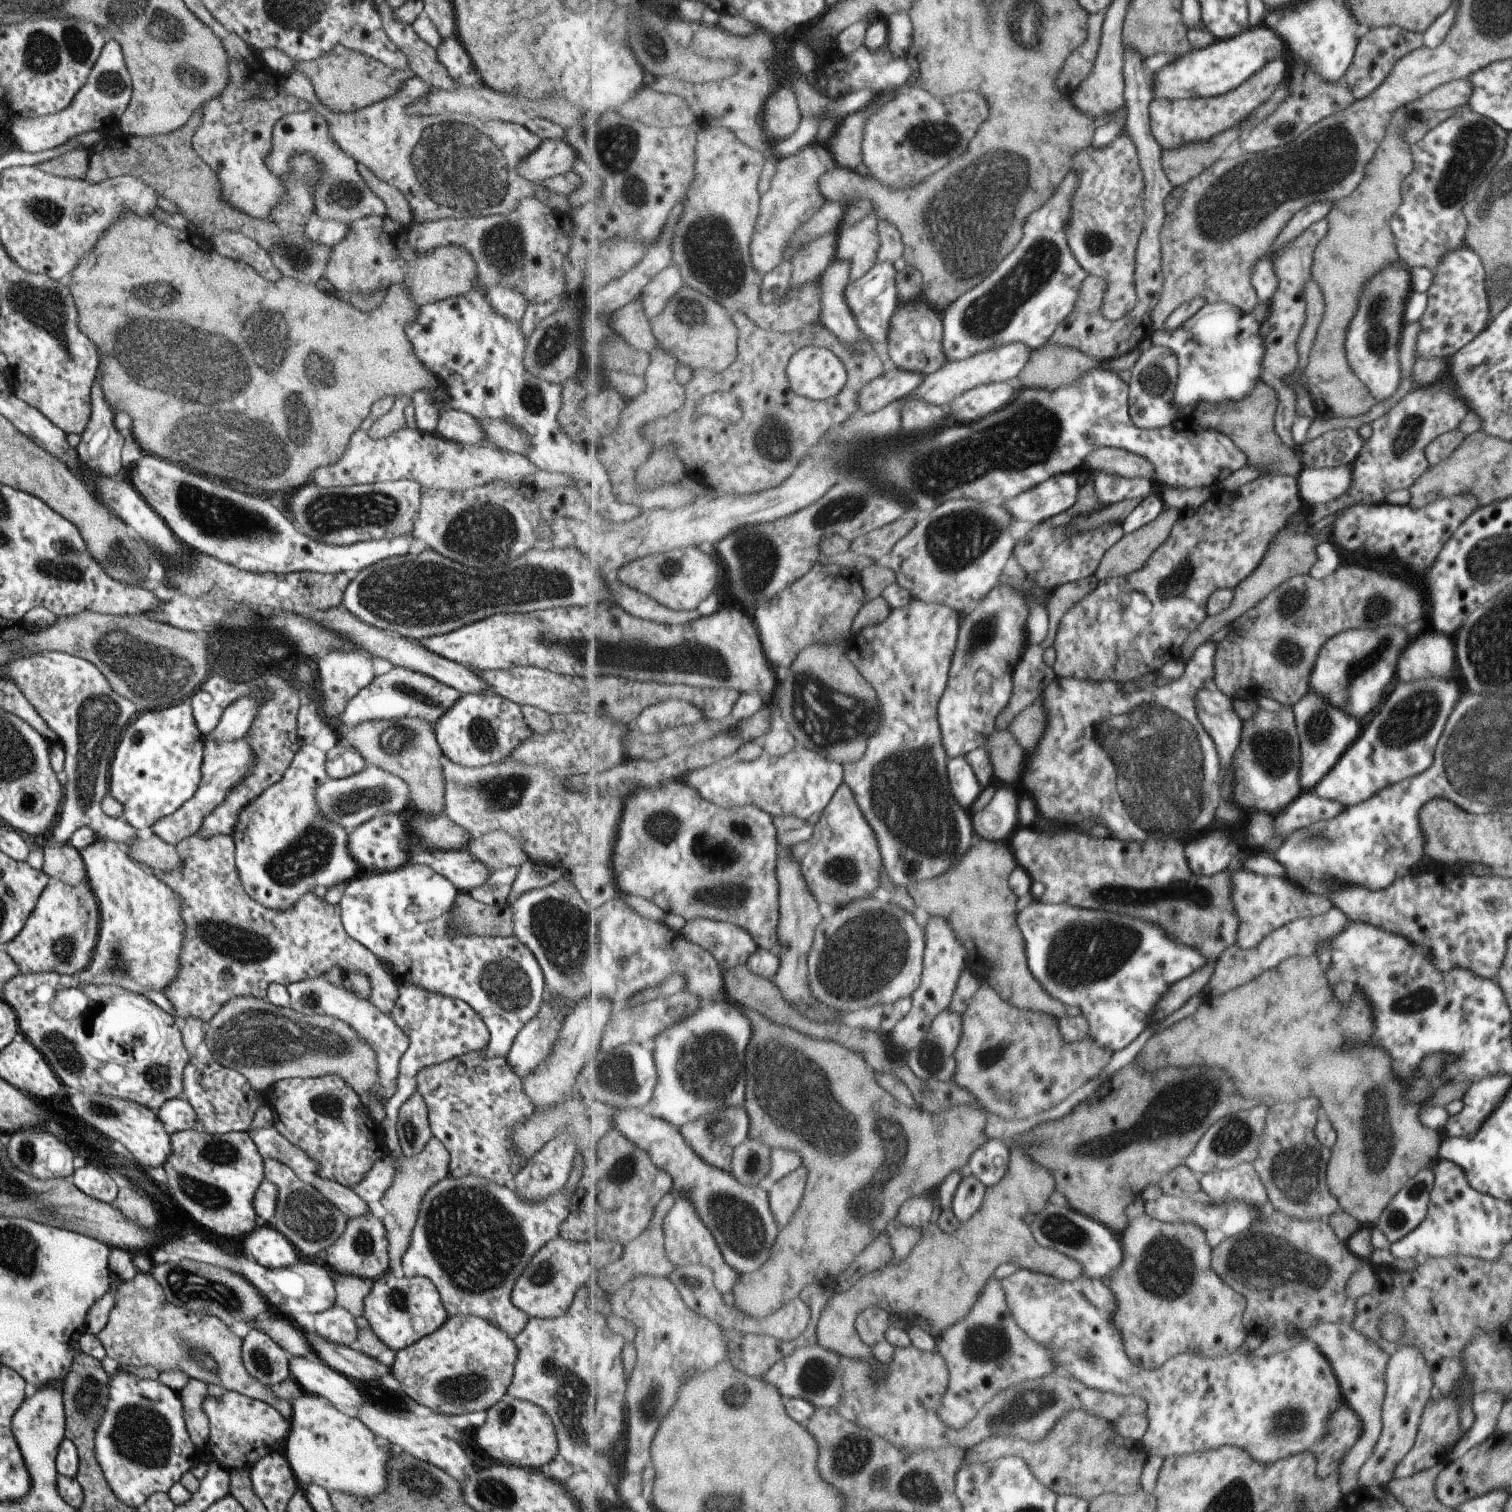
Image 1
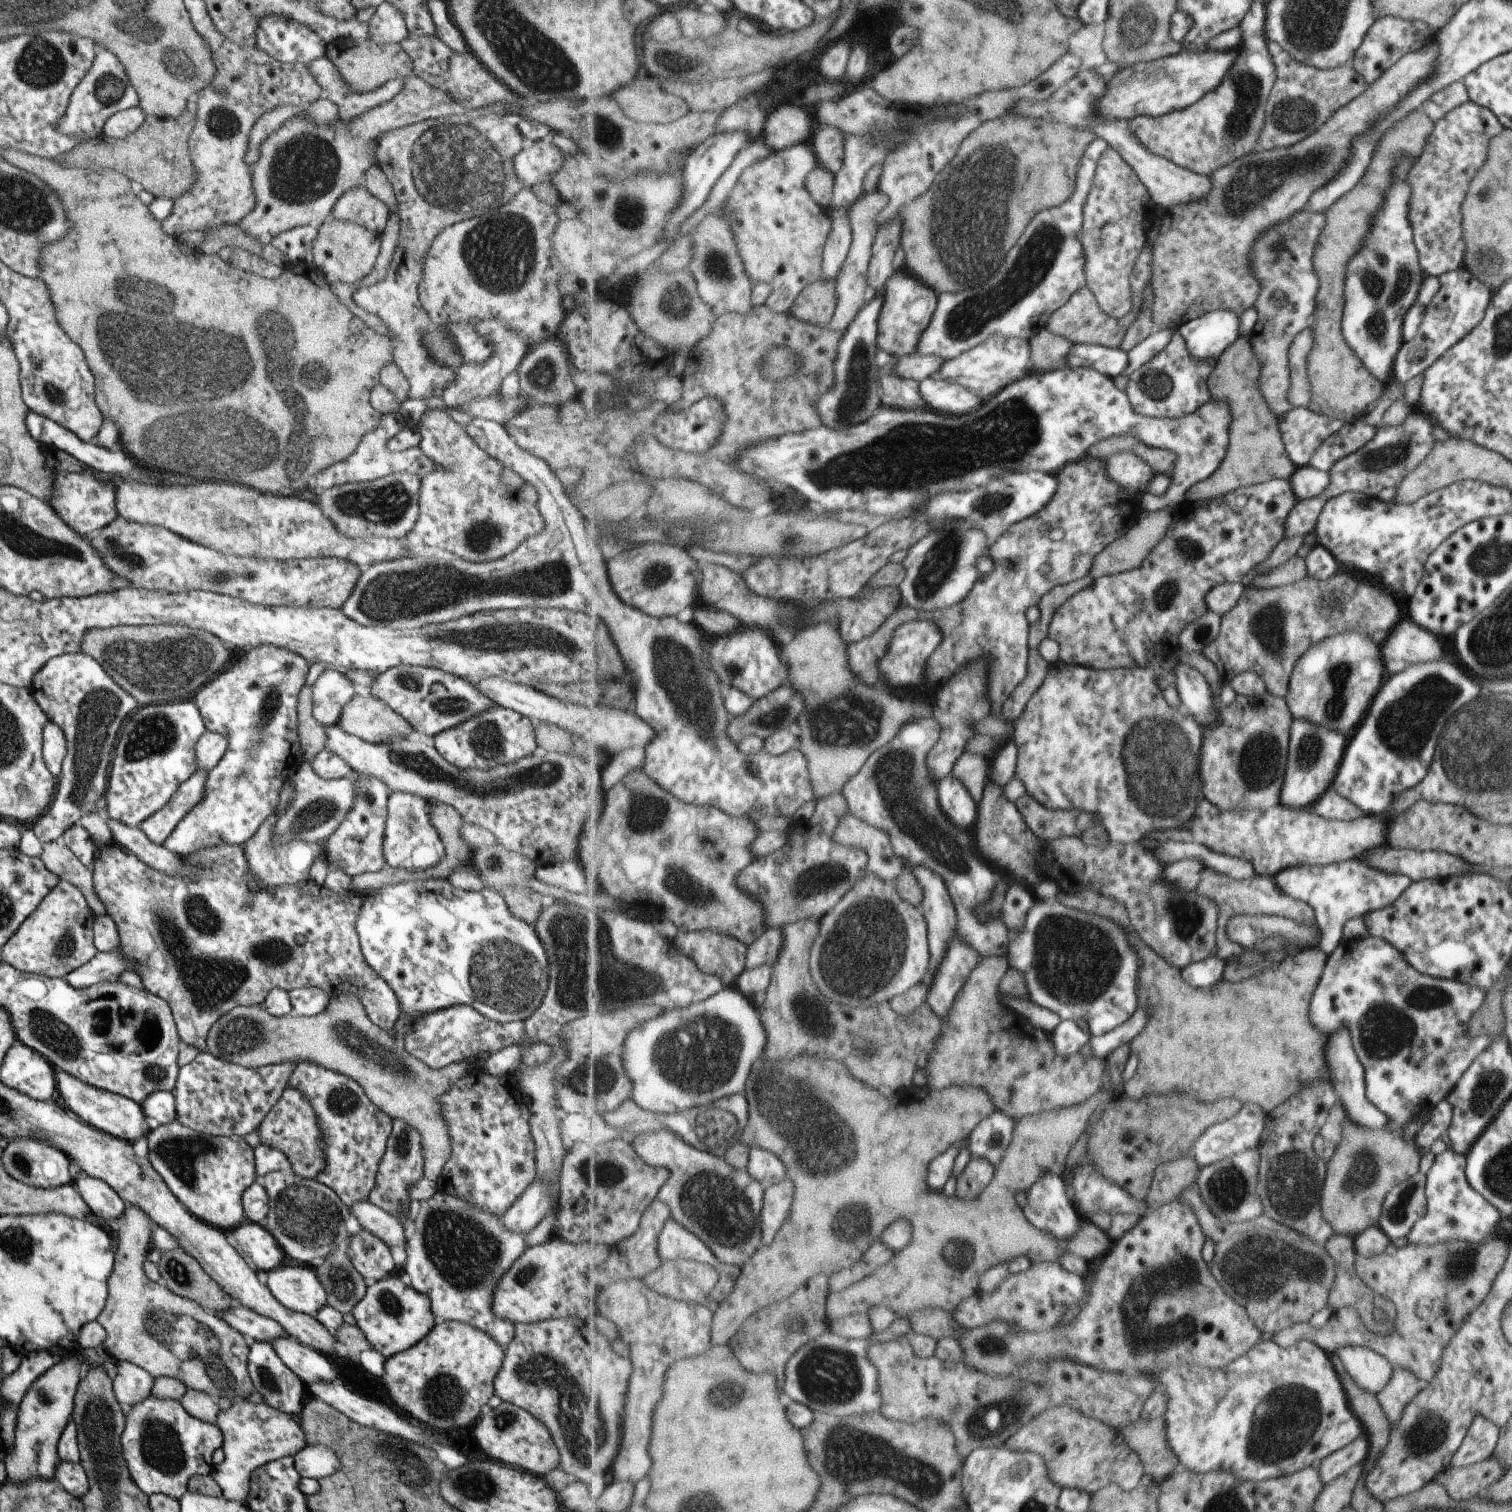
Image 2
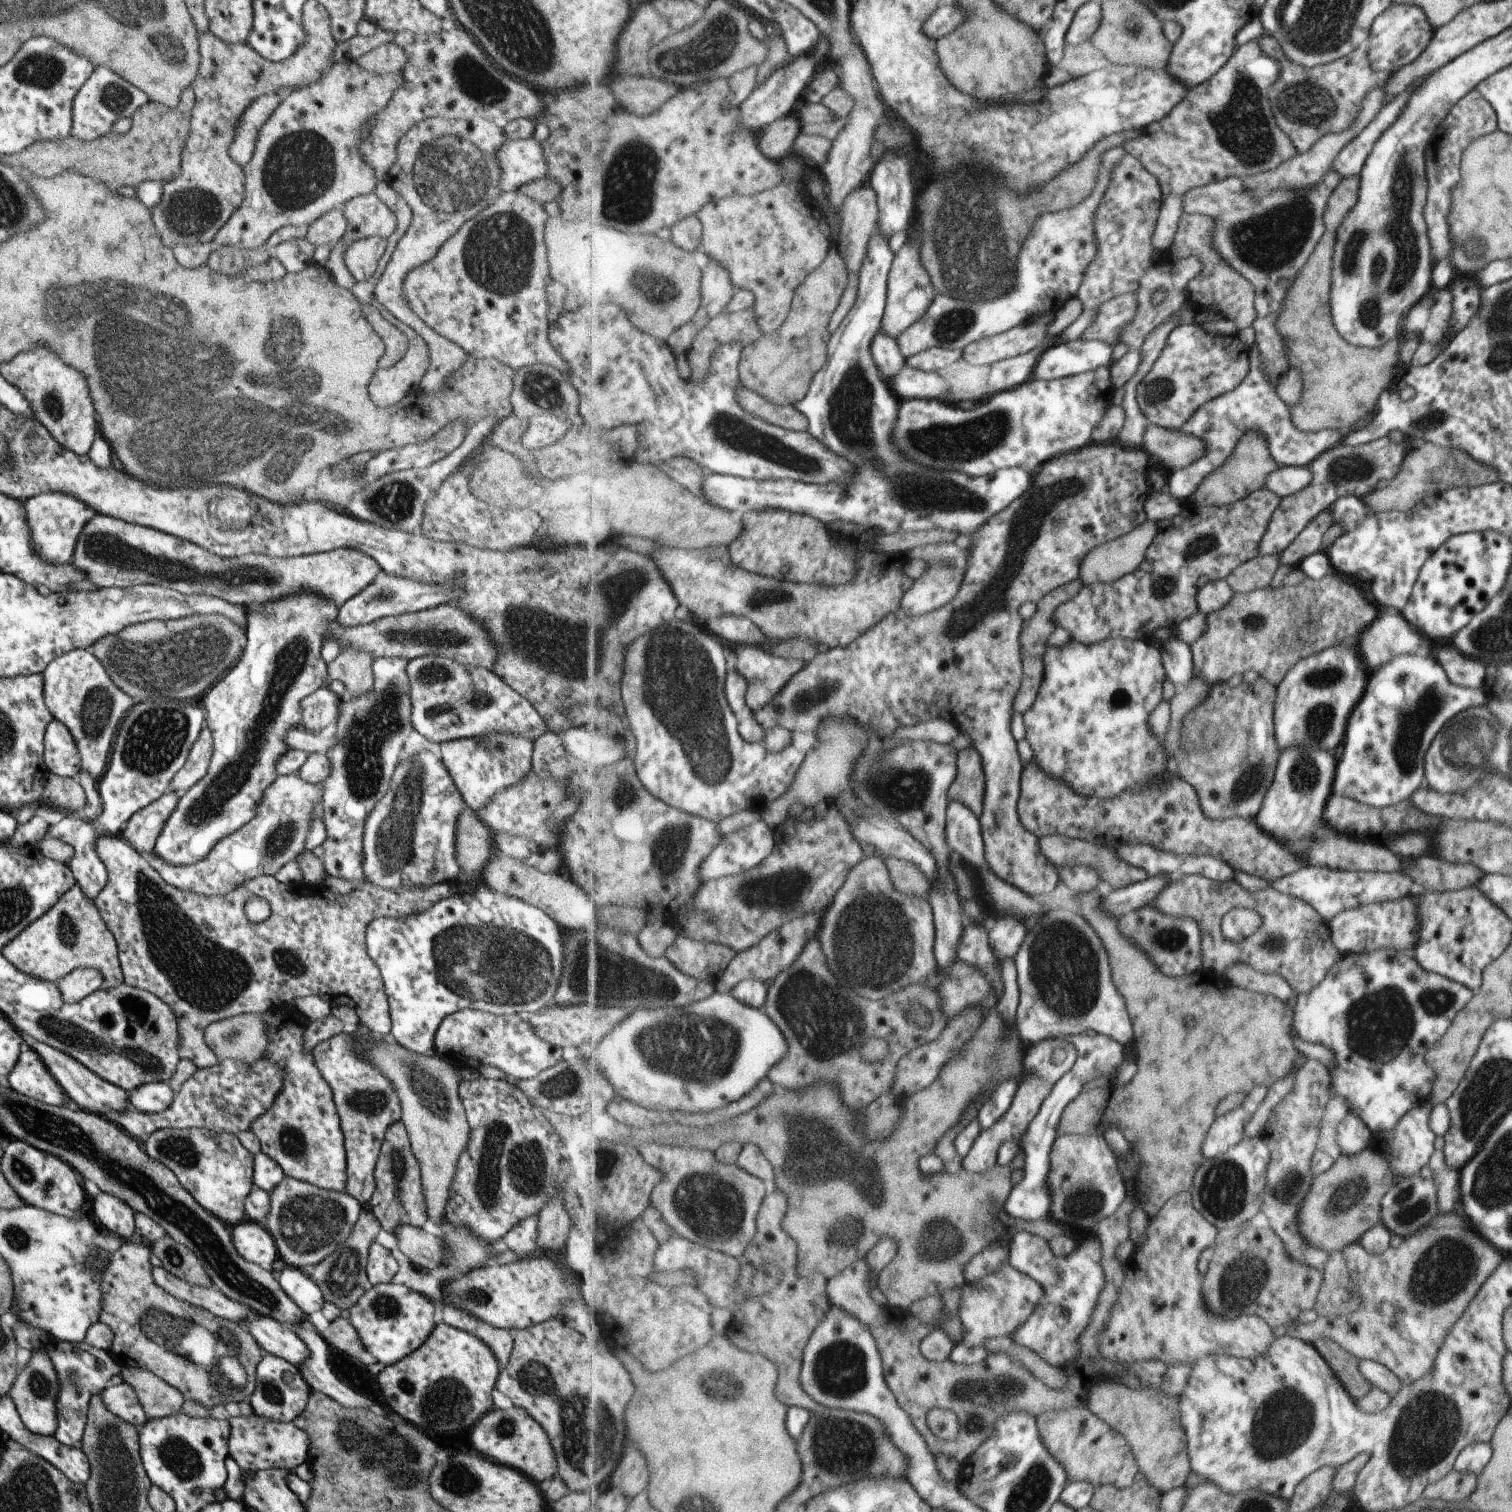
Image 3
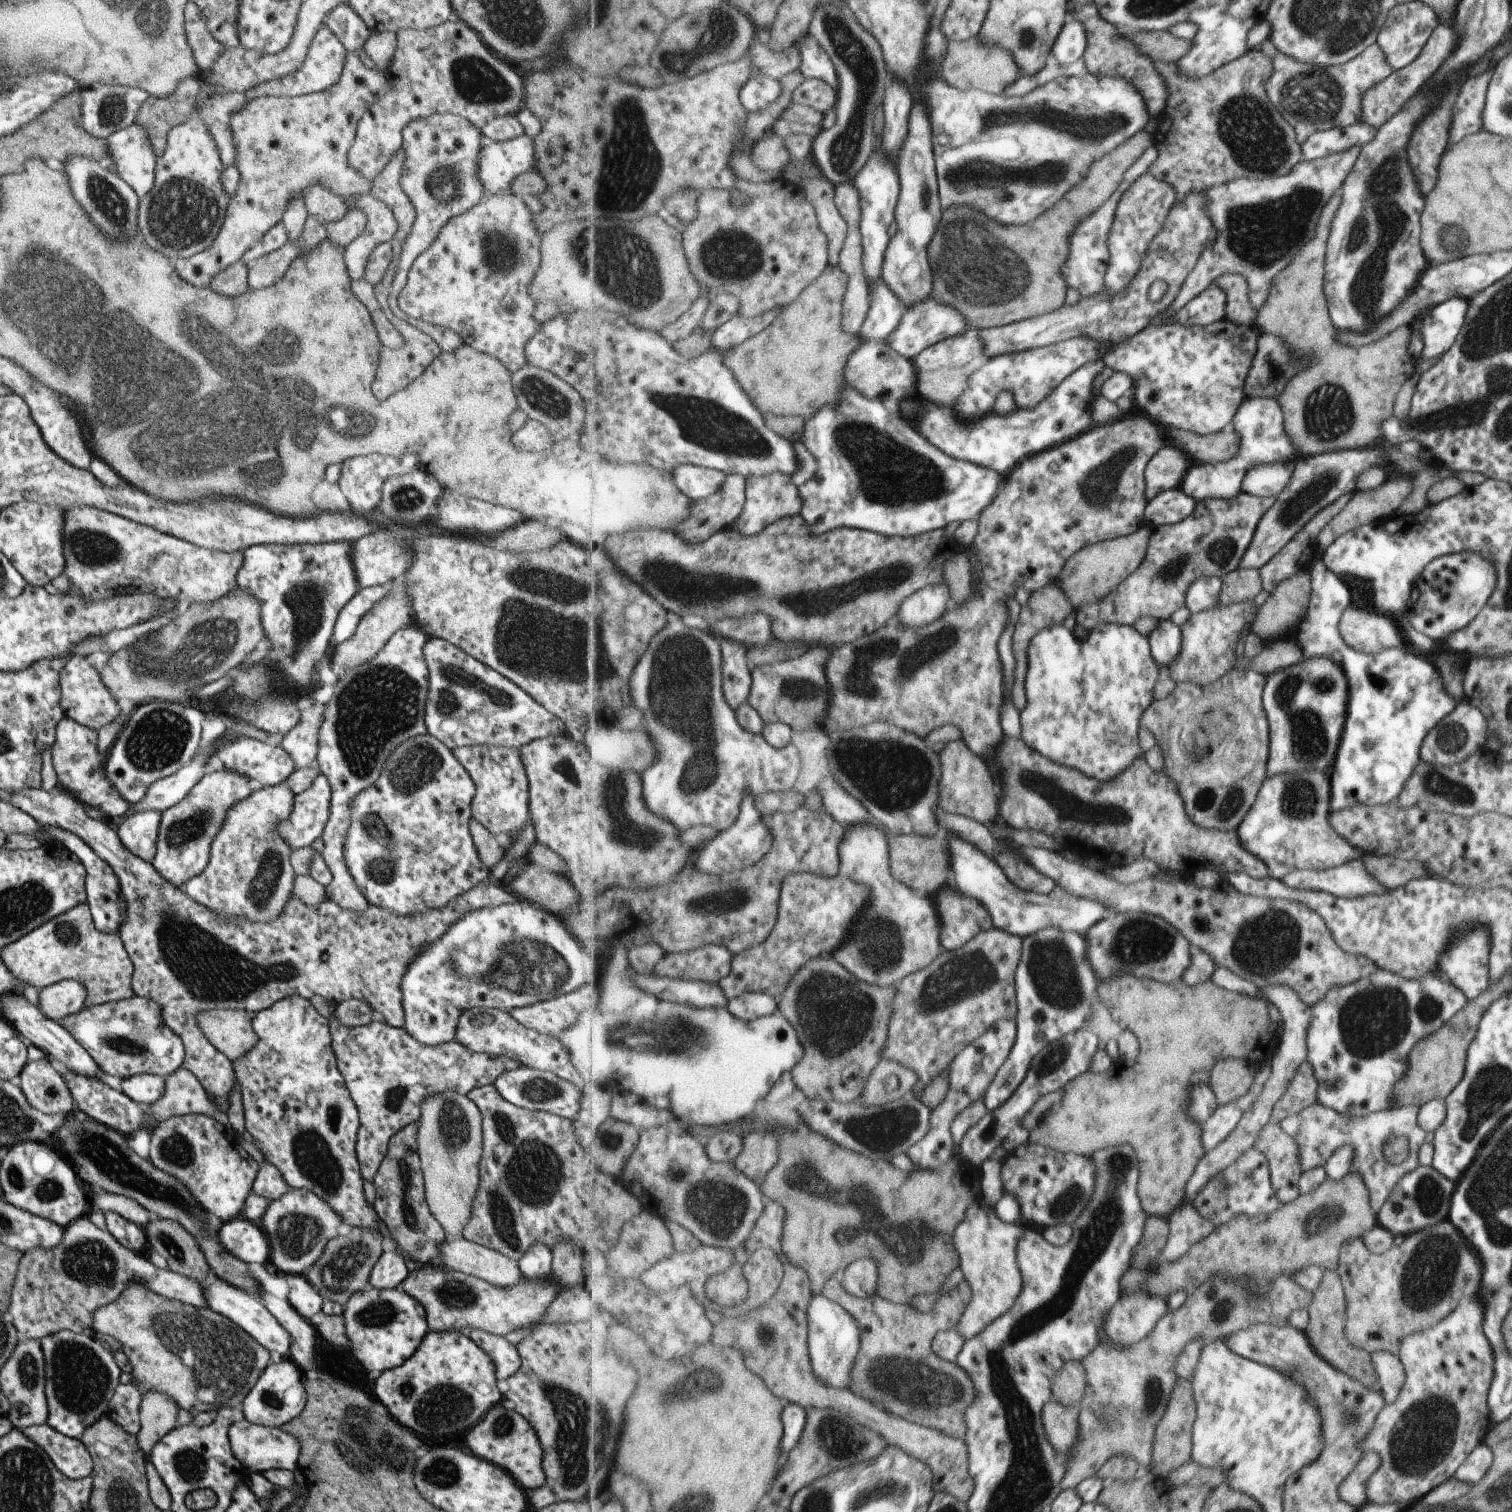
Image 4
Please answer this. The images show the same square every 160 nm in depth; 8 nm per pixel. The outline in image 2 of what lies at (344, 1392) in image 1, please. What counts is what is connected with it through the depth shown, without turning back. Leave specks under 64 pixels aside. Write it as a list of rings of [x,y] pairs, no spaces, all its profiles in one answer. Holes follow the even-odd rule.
[[[281,1335],[270,1342],[277,1356],[291,1372],[294,1372],[305,1388],[309,1381],[337,1379],[333,1361],[323,1353],[301,1344],[289,1335]]]

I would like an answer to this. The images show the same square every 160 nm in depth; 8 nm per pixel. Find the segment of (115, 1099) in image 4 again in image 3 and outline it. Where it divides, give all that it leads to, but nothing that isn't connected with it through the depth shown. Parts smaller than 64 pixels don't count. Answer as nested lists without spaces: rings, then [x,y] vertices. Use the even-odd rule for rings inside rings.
[[[264,1058],[254,1063],[233,1059],[218,1060],[212,1067],[196,1069],[172,1095],[171,1104],[164,1111],[142,1113],[124,1108],[118,1113],[108,1112],[105,1118],[139,1143],[144,1143],[155,1129],[165,1127],[205,1127],[207,1131],[225,1131],[235,1135],[241,1130],[248,1130],[251,1121],[269,1108],[274,1094],[280,1090],[282,1076],[282,1070]]]

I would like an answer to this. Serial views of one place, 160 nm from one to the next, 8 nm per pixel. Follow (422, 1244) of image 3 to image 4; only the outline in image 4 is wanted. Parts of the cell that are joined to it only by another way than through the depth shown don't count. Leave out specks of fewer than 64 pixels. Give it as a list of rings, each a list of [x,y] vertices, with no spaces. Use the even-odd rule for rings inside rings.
[[[454,1237],[450,1242],[444,1239],[434,1263],[485,1280],[497,1288],[515,1286],[522,1278],[516,1262],[511,1258],[462,1237]]]

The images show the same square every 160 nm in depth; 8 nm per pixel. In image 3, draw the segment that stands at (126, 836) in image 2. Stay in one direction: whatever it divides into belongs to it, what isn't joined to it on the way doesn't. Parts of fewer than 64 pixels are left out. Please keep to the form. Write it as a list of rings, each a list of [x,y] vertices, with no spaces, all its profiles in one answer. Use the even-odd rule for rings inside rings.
[[[287,749],[279,755],[274,762],[275,780],[263,790],[254,815],[235,832],[216,842],[199,862],[175,866],[164,863],[152,852],[141,856],[167,884],[205,897],[220,897],[255,877],[273,876],[285,863],[293,861],[305,850],[310,812],[322,814],[320,786],[303,782],[295,775],[307,755],[297,749]]]

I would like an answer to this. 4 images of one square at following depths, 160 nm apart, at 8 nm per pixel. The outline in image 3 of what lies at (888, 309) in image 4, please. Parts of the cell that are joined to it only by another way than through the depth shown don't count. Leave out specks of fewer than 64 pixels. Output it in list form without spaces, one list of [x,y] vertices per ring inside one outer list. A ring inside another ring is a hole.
[[[882,330],[877,333],[871,345],[871,352],[883,377],[889,380],[906,364],[906,356],[901,352],[898,340]]]

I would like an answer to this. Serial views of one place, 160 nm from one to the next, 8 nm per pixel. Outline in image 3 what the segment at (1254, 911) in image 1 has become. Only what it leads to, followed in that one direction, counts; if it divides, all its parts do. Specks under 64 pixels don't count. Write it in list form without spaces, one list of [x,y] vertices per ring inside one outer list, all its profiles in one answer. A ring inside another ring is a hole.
[[[1189,875],[1179,880],[1171,879],[1159,896],[1148,906],[1165,915],[1173,914],[1175,917],[1196,919],[1201,927],[1201,960],[1203,960],[1201,970],[1204,972],[1215,971],[1223,976],[1235,963],[1245,963],[1255,972],[1264,975],[1278,974],[1287,981],[1297,995],[1307,995],[1322,982],[1330,968],[1342,956],[1331,940],[1329,925],[1322,920],[1317,911],[1311,908],[1311,905],[1305,904],[1298,898],[1284,895],[1271,886],[1262,891],[1250,893],[1235,880],[1223,883],[1211,880],[1209,876]],[[1233,908],[1255,910],[1261,919],[1253,933],[1238,943],[1227,941],[1221,934],[1221,920]]]

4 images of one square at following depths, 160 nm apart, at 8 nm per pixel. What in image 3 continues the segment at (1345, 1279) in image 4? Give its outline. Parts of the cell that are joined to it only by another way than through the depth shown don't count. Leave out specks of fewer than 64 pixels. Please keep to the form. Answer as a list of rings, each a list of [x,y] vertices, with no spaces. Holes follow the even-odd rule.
[[[1426,1226],[1404,1237],[1396,1248],[1389,1246],[1378,1255],[1367,1252],[1358,1242],[1343,1247],[1341,1254],[1348,1277],[1360,1297],[1358,1309],[1350,1313],[1343,1309],[1328,1315],[1322,1313],[1312,1323],[1298,1323],[1290,1327],[1286,1335],[1311,1344],[1319,1337],[1331,1339],[1358,1360],[1369,1359],[1385,1365],[1399,1378],[1401,1386],[1410,1385],[1430,1371],[1439,1345],[1450,1326],[1501,1262],[1501,1256],[1493,1246],[1473,1234],[1473,1230],[1461,1226]]]

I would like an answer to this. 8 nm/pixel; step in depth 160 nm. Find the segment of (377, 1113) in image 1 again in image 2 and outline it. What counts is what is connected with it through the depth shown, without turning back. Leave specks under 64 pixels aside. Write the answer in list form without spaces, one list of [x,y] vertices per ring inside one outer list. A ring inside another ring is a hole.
[[[339,993],[330,999],[326,1009],[319,1014],[302,1017],[291,1014],[282,1017],[271,1016],[264,1006],[236,1006],[221,1015],[206,1034],[207,1052],[224,1061],[245,1068],[259,1068],[283,1061],[297,1064],[299,1061],[309,1061],[325,1068],[343,1073],[352,1078],[367,1098],[393,1120],[404,1121],[419,1133],[422,1154],[422,1176],[435,1180],[441,1175],[441,1169],[451,1154],[451,1141],[446,1120],[440,1111],[439,1097],[451,1088],[451,1085],[466,1074],[470,1066],[467,1062],[449,1063],[438,1069],[429,1068],[414,1056],[411,1056],[397,1040],[392,1039],[387,1031],[373,1024],[363,1010],[362,1004],[349,993]]]

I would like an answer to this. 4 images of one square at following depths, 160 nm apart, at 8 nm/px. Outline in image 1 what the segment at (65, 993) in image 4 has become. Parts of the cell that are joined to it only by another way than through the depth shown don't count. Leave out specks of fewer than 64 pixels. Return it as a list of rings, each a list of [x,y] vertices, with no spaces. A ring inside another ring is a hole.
[[[95,837],[80,850],[85,867],[87,885],[98,904],[99,926],[96,943],[87,966],[72,977],[83,984],[114,984],[132,993],[145,995],[147,990],[161,991],[175,978],[178,954],[184,933],[178,910],[178,898],[151,872],[133,862],[126,850],[116,842]]]

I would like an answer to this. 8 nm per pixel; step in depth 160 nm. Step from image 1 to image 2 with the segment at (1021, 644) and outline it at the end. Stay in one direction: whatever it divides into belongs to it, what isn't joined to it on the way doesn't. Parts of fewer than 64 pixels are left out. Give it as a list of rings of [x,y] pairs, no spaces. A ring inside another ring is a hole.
[[[984,659],[974,661],[969,667],[959,671],[950,682],[937,693],[934,716],[942,724],[942,736],[935,748],[928,752],[928,764],[932,778],[942,781],[952,774],[957,759],[965,754],[965,744],[975,733],[974,726],[987,715],[993,714],[992,704],[986,698],[989,688],[988,662]]]

